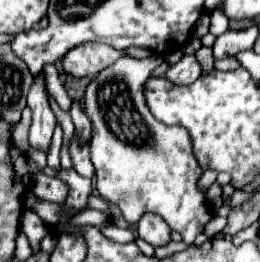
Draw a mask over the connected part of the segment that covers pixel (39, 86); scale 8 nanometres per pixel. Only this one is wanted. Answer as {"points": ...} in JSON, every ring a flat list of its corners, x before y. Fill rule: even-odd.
{"points":[[43,72,35,78,35,84,31,86,27,106,31,108,31,128,29,128,29,144,33,150,39,150,43,154,49,154,51,136,55,128,55,114,49,108,47,92,45,92,45,78]]}

